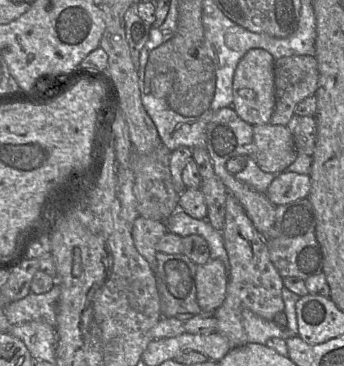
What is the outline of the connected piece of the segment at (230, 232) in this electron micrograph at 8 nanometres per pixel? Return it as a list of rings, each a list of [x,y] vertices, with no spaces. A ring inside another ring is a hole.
[[[230,193],[225,203],[222,236],[229,259],[229,279],[225,299],[215,310],[214,316],[217,321],[216,331],[228,340],[232,349],[248,342],[242,324],[244,309],[267,320],[273,320],[277,313],[284,311],[284,278],[270,259],[267,242],[256,230],[239,201]]]

